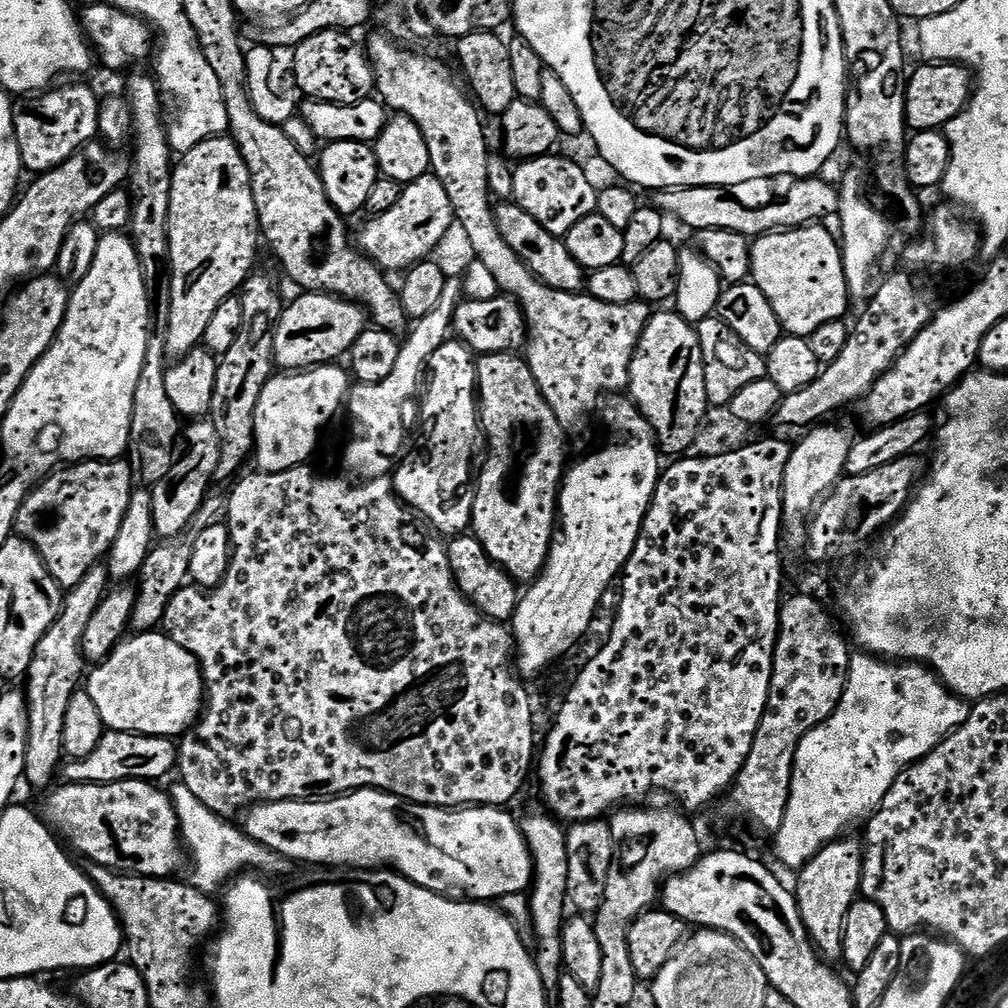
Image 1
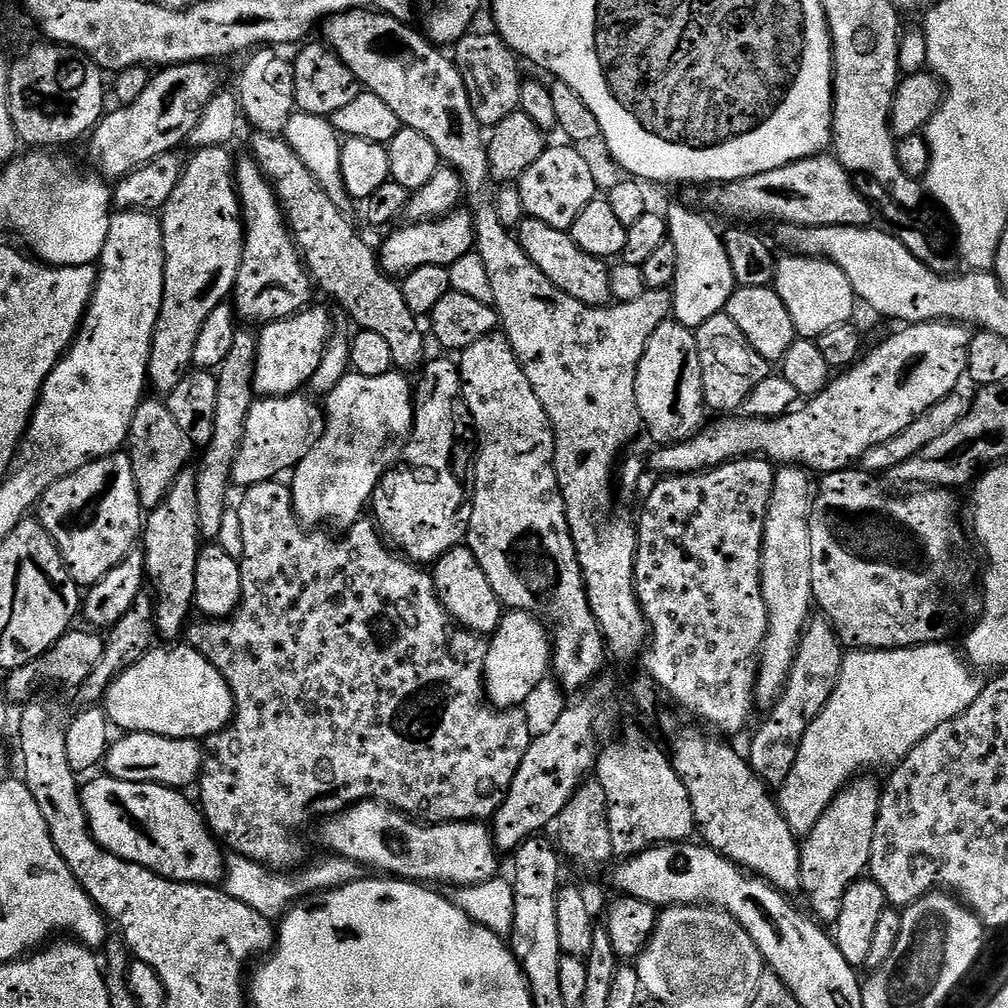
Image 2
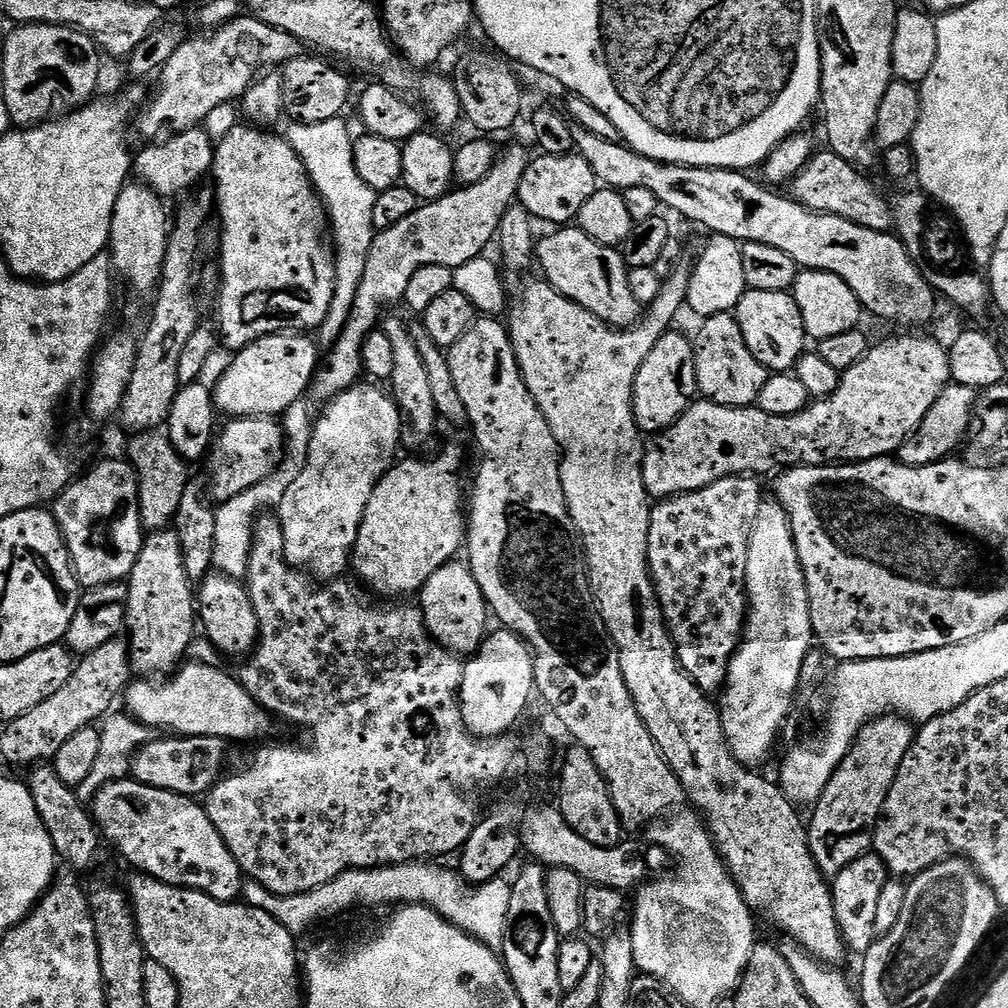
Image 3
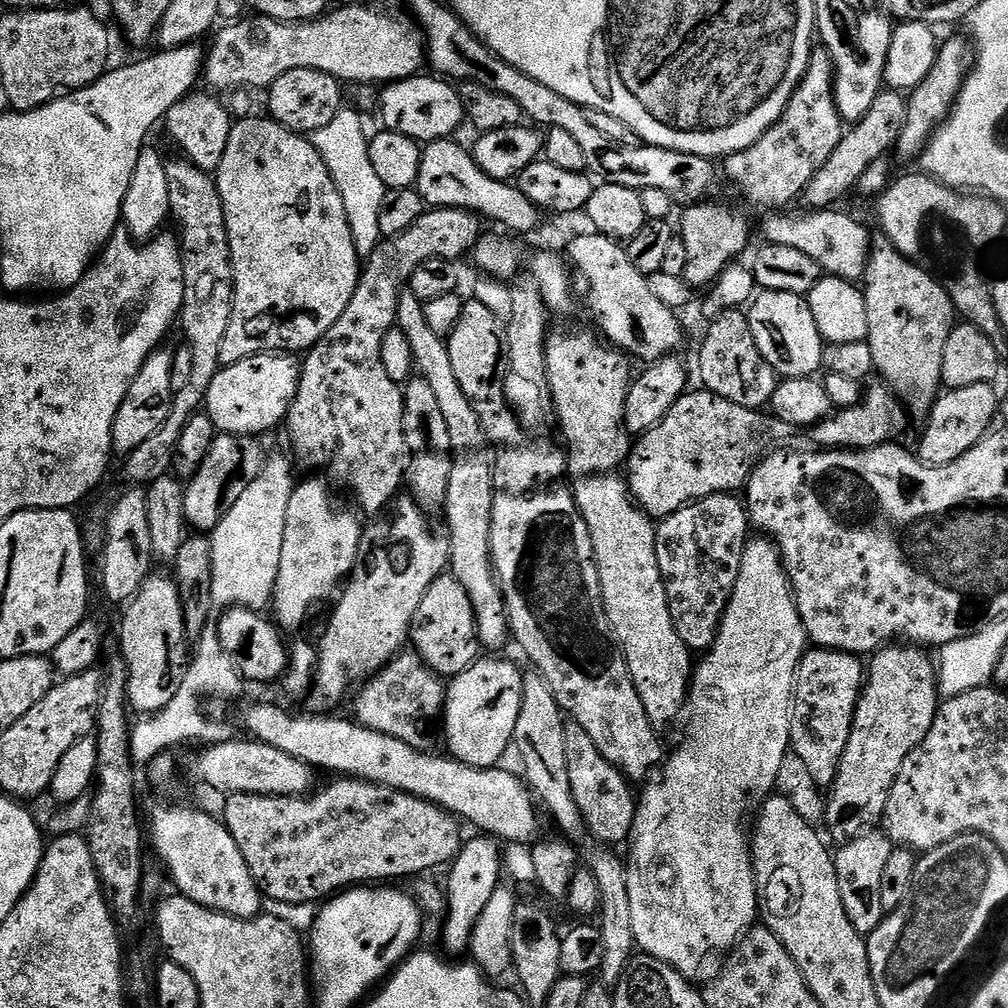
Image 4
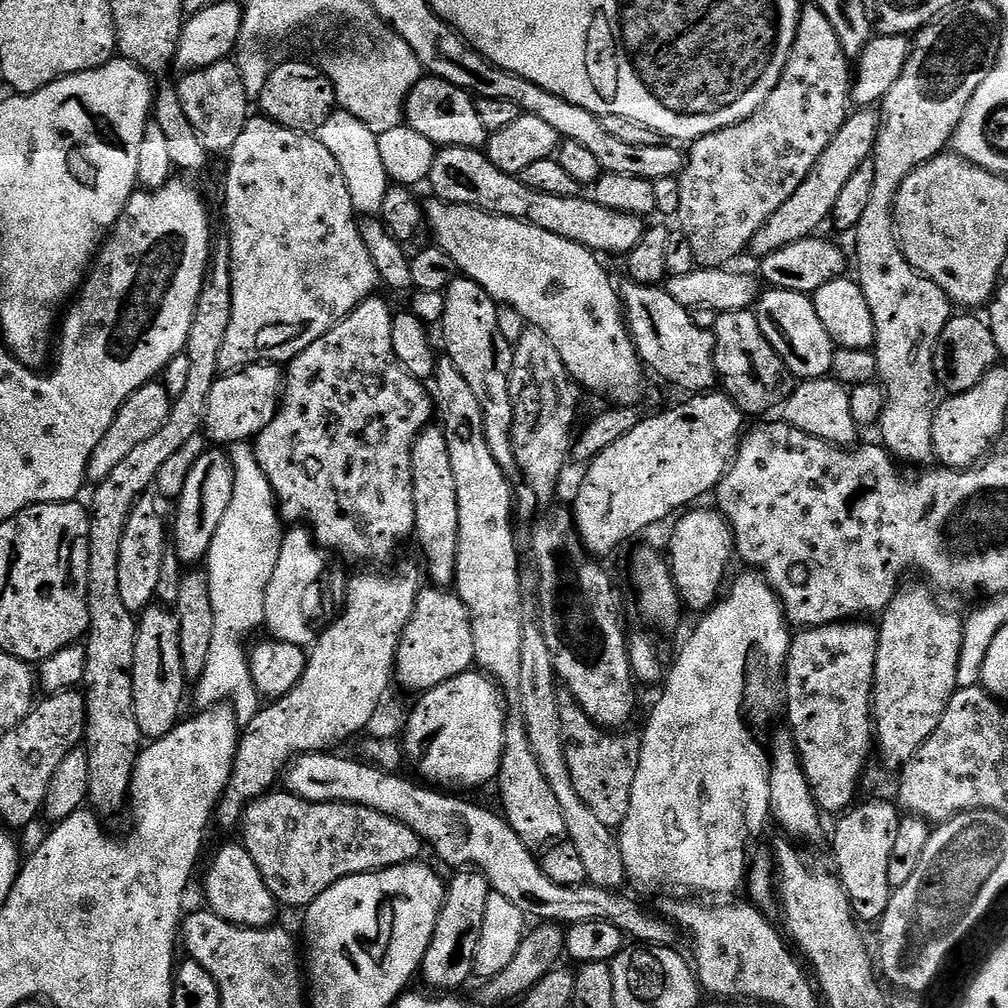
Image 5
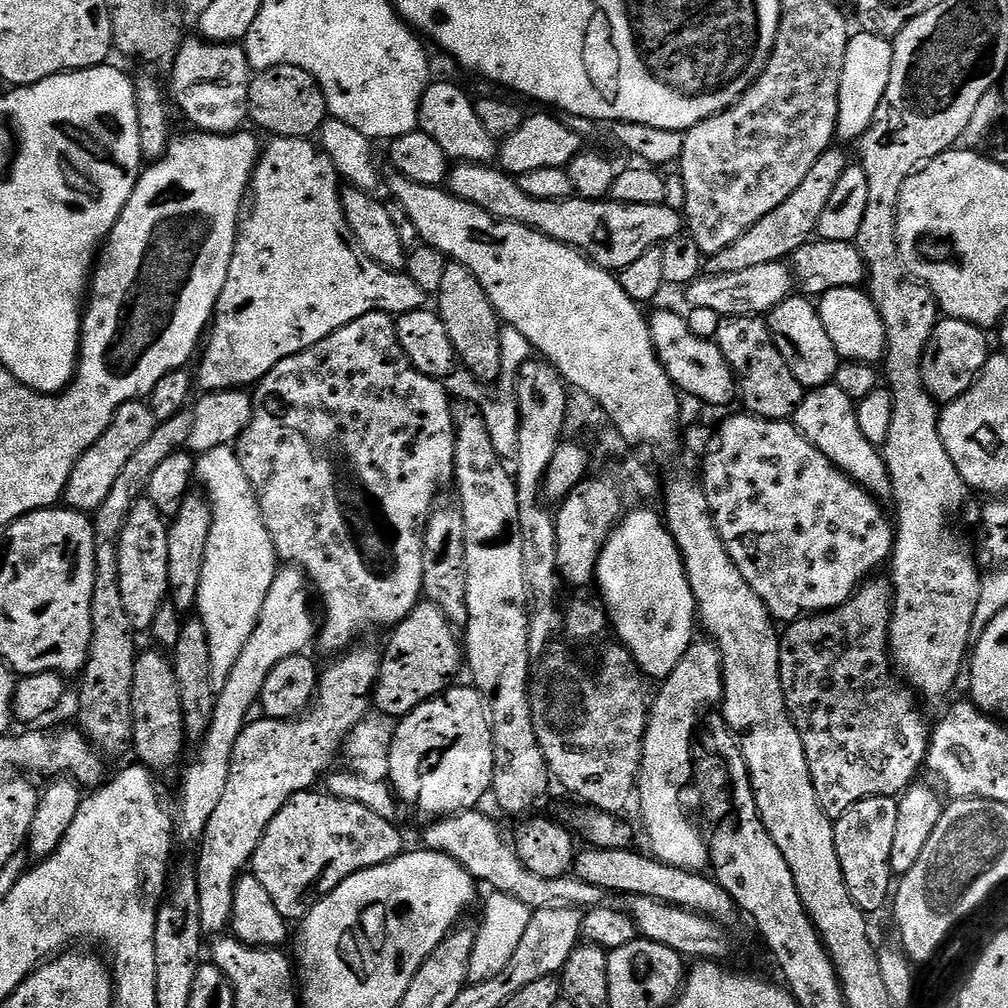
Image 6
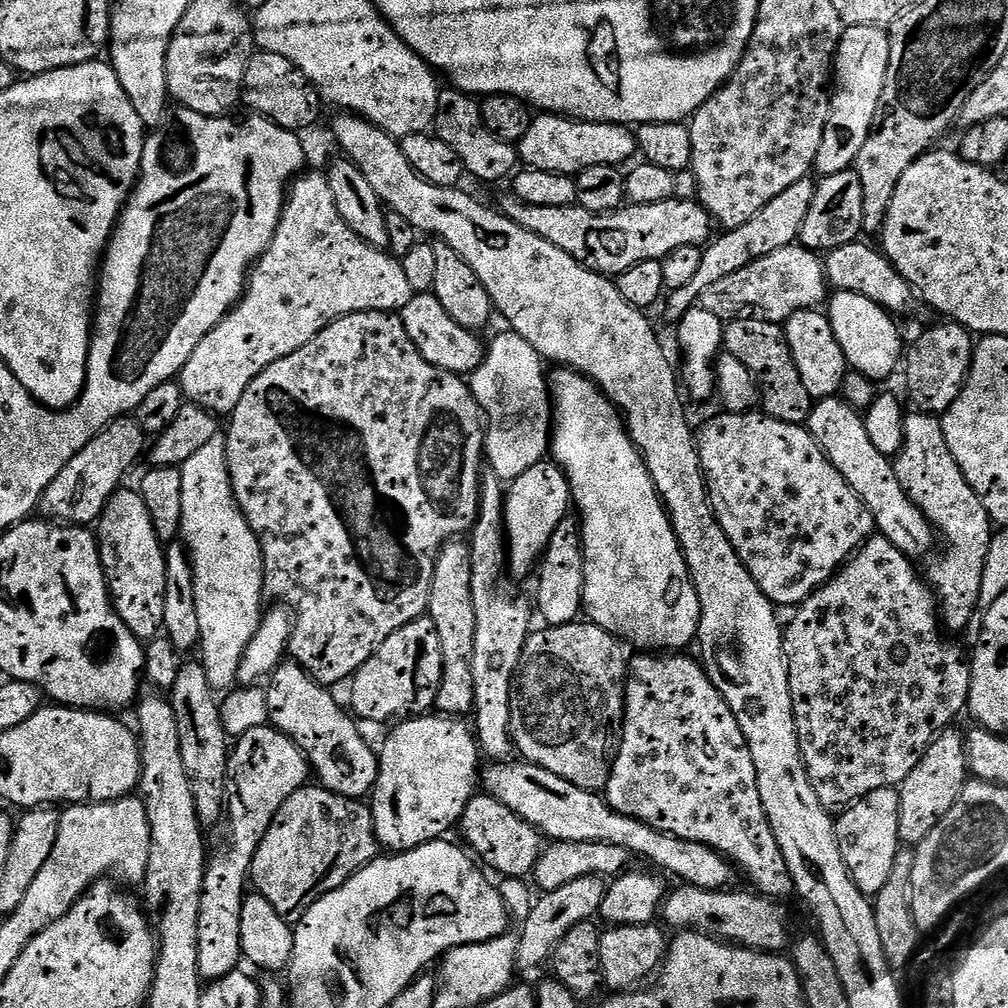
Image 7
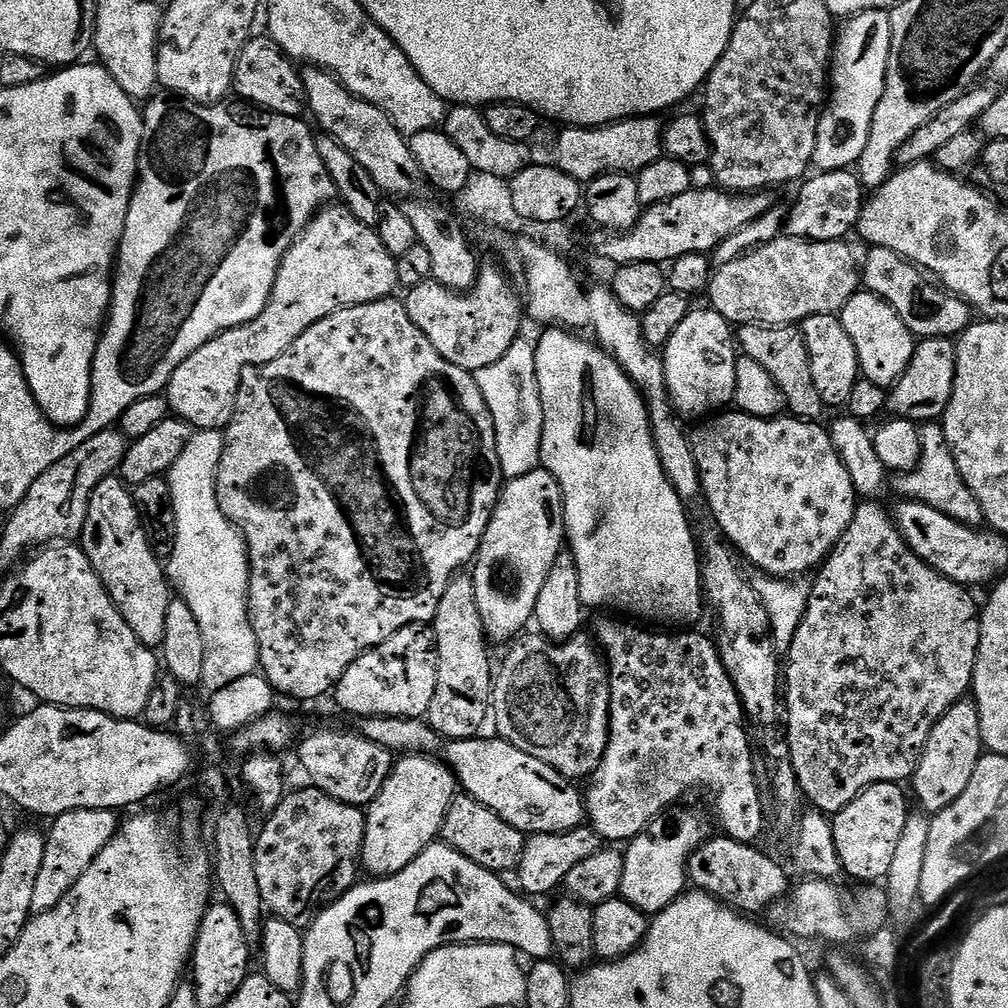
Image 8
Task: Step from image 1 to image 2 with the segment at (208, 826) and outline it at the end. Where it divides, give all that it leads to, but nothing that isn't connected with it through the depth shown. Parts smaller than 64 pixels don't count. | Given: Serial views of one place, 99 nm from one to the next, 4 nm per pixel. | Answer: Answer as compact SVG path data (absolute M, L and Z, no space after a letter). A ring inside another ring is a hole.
M229 855L224 869L222 881L223 891L230 898L238 898L238 902L246 902L250 910L258 910L267 920L279 921L293 904L304 900L307 896L315 896L317 892L333 892L336 888L346 886L355 880L363 880L366 869L363 864L346 859L344 856L325 855L325 860L305 863L291 874L264 868L245 856Z

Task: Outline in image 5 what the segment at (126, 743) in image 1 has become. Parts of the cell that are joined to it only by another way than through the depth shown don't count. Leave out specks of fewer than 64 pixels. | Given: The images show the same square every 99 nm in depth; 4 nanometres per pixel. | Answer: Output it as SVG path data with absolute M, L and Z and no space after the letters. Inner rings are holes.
M335 751L327 752L308 752L305 756L298 756L287 768L284 769L282 777L283 787L292 796L297 796L299 800L305 800L311 804L353 804L354 806L366 806L370 810L378 810L398 822L402 822L418 836L418 838L428 847L440 855L440 860L444 864L449 864L452 870L475 869L481 872L488 880L488 887L493 892L502 894L518 910L524 912L525 917L536 919L536 922L547 922L557 926L571 926L582 922L610 922L619 932L624 933L625 937L634 939L644 946L668 946L673 943L673 925L667 919L659 918L657 915L651 916L648 912L643 912L634 901L624 894L607 892L604 888L593 888L591 884L585 882L578 888L566 888L558 886L558 882L550 882L546 878L544 871L540 869L537 857L533 849L528 848L520 841L518 834L509 826L499 811L490 812L478 804L471 804L468 800L459 800L459 795L449 794L444 790L437 790L432 786L423 786L415 782L411 784L402 774L383 772L380 768L361 759L347 760L344 756L336 756Z

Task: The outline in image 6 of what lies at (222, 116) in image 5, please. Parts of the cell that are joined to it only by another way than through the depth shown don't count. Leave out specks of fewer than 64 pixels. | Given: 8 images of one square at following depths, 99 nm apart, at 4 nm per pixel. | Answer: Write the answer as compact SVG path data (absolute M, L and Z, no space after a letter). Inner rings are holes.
M191 38L185 39L183 43L181 43L179 50L176 52L176 59L172 61L170 65L170 71L172 71L172 92L170 88L170 96L174 101L176 99L176 104L181 108L182 111L185 112L186 115L189 116L190 119L193 120L195 127L200 129L203 132L227 132L229 134L233 132L241 131L245 127L244 119L247 116L250 116L250 105L248 102L248 90L252 86L252 81L254 79L254 73L252 67L250 66L250 62L248 61L248 53L245 51L243 47L239 43L233 42L231 44L218 44L213 41L210 41L205 38L195 38L196 40L191 40Z

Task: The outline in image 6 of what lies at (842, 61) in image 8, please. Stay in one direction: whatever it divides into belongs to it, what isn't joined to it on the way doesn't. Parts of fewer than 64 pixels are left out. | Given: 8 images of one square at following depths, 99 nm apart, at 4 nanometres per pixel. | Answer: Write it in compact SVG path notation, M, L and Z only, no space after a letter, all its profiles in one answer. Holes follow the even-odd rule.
M868 36L865 40L849 39L848 53L844 59L844 70L840 74L840 101L838 102L839 139L859 141L867 132L874 114L878 110L880 96L884 92L884 85L890 78L892 69L892 46L886 39L875 40Z

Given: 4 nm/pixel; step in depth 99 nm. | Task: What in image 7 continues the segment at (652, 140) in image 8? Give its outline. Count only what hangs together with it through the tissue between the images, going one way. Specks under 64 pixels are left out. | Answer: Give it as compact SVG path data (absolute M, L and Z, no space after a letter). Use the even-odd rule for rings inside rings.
M555 114L537 115L530 130L518 141L519 159L527 167L573 178L588 167L627 165L627 160L637 152L636 134L631 127L599 120L569 120Z

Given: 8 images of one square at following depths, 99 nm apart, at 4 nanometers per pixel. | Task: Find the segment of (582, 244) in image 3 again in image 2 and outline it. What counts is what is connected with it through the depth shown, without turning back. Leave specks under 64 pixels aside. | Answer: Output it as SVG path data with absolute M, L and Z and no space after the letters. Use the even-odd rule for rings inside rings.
M524 218L518 227L518 239L534 266L538 266L538 270L542 270L542 274L546 274L546 278L558 286L558 290L570 294L570 298L578 298L578 302L597 306L607 305L612 300L609 265L597 256L586 254L586 250L572 241L568 232L554 230L554 226L546 226L546 222Z

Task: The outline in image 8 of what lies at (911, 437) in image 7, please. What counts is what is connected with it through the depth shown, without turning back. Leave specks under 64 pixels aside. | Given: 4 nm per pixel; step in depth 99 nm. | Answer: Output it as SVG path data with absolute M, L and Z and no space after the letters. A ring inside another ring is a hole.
M929 422L920 428L920 461L911 472L897 475L895 479L901 497L918 500L921 504L932 500L934 510L942 510L942 514L965 524L967 528L980 528L984 524L978 498L970 490L970 486L966 486L962 474L958 474L952 448L946 442L943 423Z

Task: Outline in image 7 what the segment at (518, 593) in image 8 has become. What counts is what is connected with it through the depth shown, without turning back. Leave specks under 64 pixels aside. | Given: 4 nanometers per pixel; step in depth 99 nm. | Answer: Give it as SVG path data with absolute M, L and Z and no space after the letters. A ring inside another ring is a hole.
M551 459L538 461L526 474L511 481L504 500L504 530L506 533L506 564L516 576L524 576L537 567L538 561L548 549L550 538L570 512L572 487L564 469Z

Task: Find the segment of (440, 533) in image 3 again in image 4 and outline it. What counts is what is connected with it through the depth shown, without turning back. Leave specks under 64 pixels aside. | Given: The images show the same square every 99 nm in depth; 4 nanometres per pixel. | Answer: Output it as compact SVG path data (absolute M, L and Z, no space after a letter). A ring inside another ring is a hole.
M397 499L388 505L386 512L387 514L373 519L376 521L369 528L367 525L363 529L356 564L352 573L346 577L344 593L342 588L339 593L340 601L328 620L328 629L325 630L320 644L318 643L314 687L310 692L310 701L312 700L313 706L316 707L313 709L336 710L351 684L359 685L367 681L380 672L389 660L400 655L409 643L414 614L422 603L422 594L426 594L426 590L430 590L432 583L439 576L445 575L449 567L448 540L443 535L440 537L432 533L432 528L428 525L429 517L415 500Z

